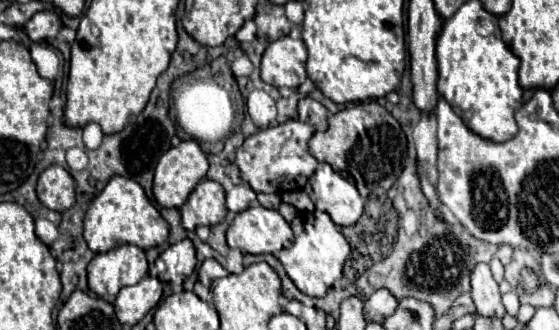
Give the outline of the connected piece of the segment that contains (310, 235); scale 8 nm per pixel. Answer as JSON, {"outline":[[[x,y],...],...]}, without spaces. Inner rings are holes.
{"outline":[[[304,212],[298,214],[290,222],[294,230],[294,244],[278,252],[278,260],[282,262],[286,274],[294,282],[294,286],[306,296],[324,296],[326,290],[342,276],[342,266],[350,254],[350,244],[338,230],[338,226],[330,220],[326,212]]]}

